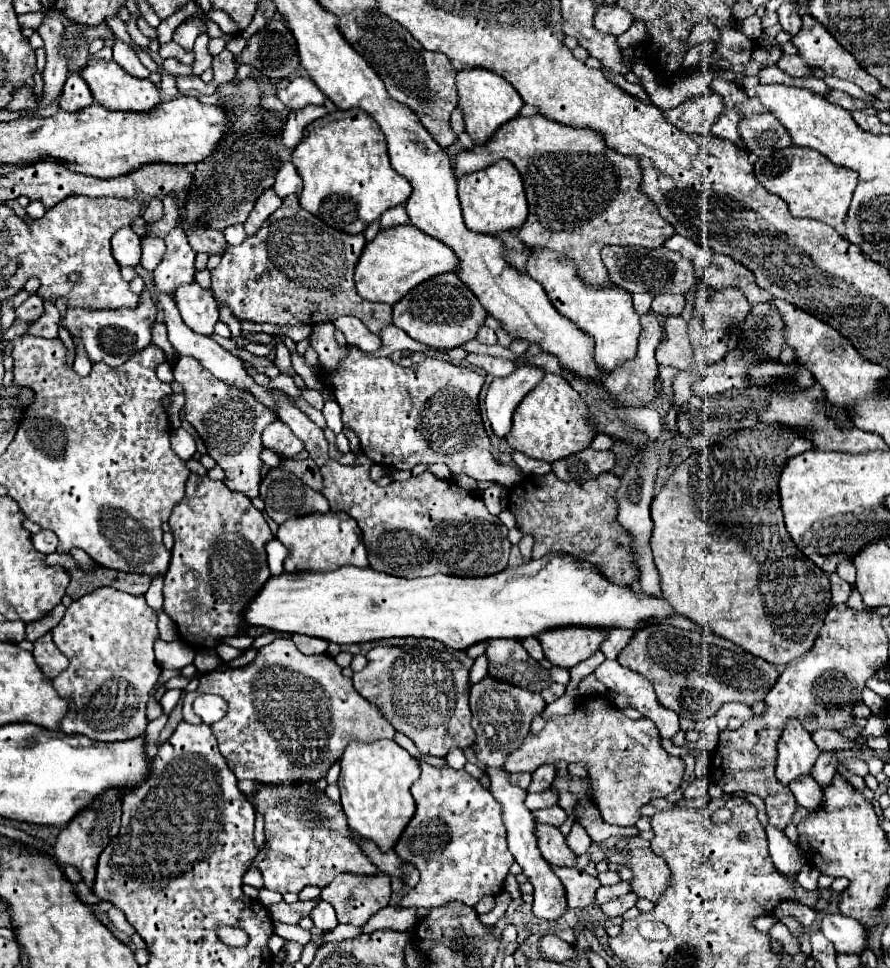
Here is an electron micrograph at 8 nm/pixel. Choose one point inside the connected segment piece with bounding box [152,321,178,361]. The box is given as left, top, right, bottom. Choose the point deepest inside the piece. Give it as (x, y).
(159, 338)

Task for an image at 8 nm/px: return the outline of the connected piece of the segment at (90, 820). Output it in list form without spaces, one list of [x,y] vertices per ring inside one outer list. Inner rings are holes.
[[[108,791],[104,793],[102,797],[98,797],[94,801],[94,805],[86,811],[82,811],[78,815],[78,819],[72,819],[68,823],[68,827],[58,835],[58,841],[54,845],[54,855],[56,859],[62,863],[62,865],[74,865],[80,875],[82,875],[82,881],[92,887],[94,885],[94,879],[96,879],[96,863],[98,863],[98,857],[100,853],[104,851],[104,847],[110,843],[112,837],[118,835],[118,827],[120,827],[120,803],[122,799],[118,797],[116,791]]]

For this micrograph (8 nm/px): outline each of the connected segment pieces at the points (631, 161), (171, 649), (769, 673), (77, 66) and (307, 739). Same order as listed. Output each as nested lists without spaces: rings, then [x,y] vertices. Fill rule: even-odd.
[[[532,115],[532,117],[516,117],[504,127],[500,127],[494,133],[494,139],[490,139],[482,147],[474,147],[472,151],[462,151],[456,157],[456,175],[474,173],[478,169],[490,167],[498,163],[500,159],[508,159],[516,165],[516,169],[522,175],[524,187],[526,187],[526,199],[528,199],[528,219],[520,227],[518,237],[528,249],[550,249],[560,255],[568,255],[576,263],[578,277],[594,289],[614,287],[606,265],[600,259],[600,251],[604,245],[634,245],[644,249],[656,249],[664,245],[668,237],[674,235],[674,227],[660,219],[658,207],[654,207],[654,201],[640,189],[640,159],[636,155],[620,155],[614,153],[614,149],[604,147],[602,133],[596,133],[594,129],[584,127],[570,127],[552,119],[546,119],[544,115]]]
[[[156,639],[154,653],[156,653],[156,661],[162,669],[184,669],[186,665],[194,663],[194,655],[196,655],[194,649],[180,639],[170,641],[170,643]]]
[[[666,623],[648,625],[636,631],[634,639],[618,655],[618,663],[648,679],[654,685],[662,707],[694,721],[714,717],[718,707],[728,701],[744,705],[764,701],[778,679],[774,665],[770,667],[768,661],[746,653],[736,643],[718,635],[712,639],[708,633],[700,635]]]
[[[76,23],[66,25],[64,35],[66,35],[64,51],[66,51],[68,59],[70,59],[70,73],[80,71],[86,65],[86,61],[88,61],[88,45],[90,45],[92,39],[96,39],[96,37],[100,37],[100,39],[114,37],[114,33],[112,33],[112,29],[108,25],[86,27],[86,25],[76,25]]]
[[[274,639],[270,645],[262,647],[256,659],[242,669],[210,671],[200,677],[200,687],[184,697],[184,721],[202,723],[192,711],[192,701],[202,693],[214,693],[226,699],[228,713],[210,729],[218,741],[218,747],[234,771],[236,779],[252,779],[266,785],[294,785],[294,783],[316,783],[326,777],[328,769],[342,757],[342,751],[350,741],[378,741],[394,739],[394,727],[388,719],[370,703],[362,699],[352,687],[352,679],[342,675],[342,669],[326,653],[304,655],[298,651],[292,639]]]

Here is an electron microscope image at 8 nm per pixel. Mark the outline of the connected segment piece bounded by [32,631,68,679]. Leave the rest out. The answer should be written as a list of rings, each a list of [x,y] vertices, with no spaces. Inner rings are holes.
[[[48,631],[46,635],[42,635],[40,639],[34,641],[32,655],[48,679],[54,679],[60,671],[64,671],[68,667],[68,659],[52,643],[52,631]]]

